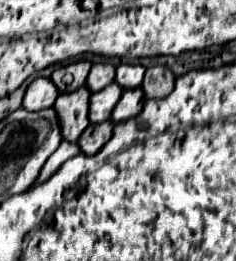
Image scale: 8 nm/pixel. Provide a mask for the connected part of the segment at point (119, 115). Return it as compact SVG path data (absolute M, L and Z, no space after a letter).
M141 89L123 91L119 103L111 113L111 121L121 123L123 119L133 119L141 109L143 109L143 91Z

